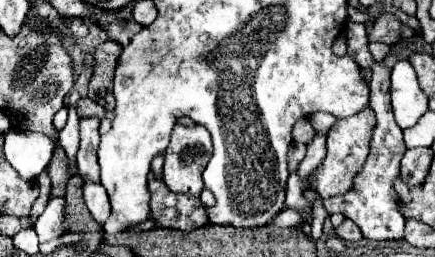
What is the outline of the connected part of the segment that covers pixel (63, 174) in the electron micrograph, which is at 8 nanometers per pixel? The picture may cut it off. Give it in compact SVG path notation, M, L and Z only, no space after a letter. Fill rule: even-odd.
M57 146L55 152L53 152L53 158L51 158L49 166L47 166L47 174L49 174L51 182L53 182L51 198L55 198L55 196L65 196L65 186L67 186L67 180L69 180L69 176L71 176L69 170L67 170L67 166L69 166L69 160L67 160L63 148Z

